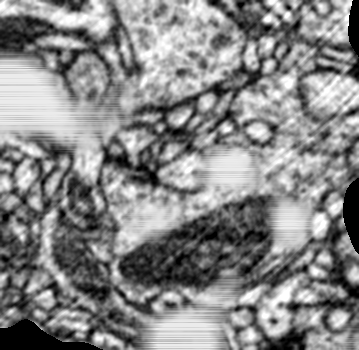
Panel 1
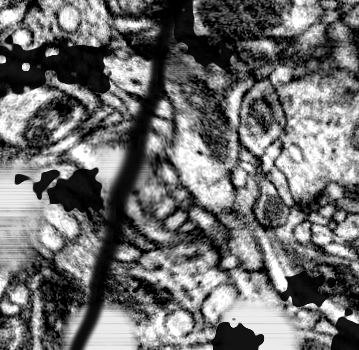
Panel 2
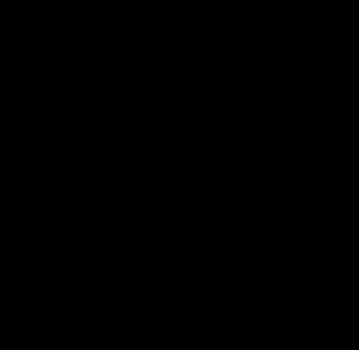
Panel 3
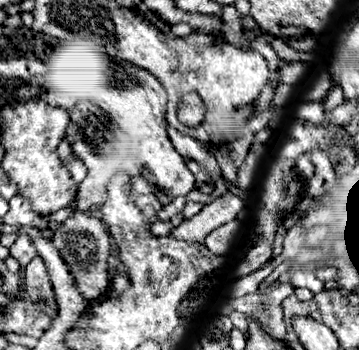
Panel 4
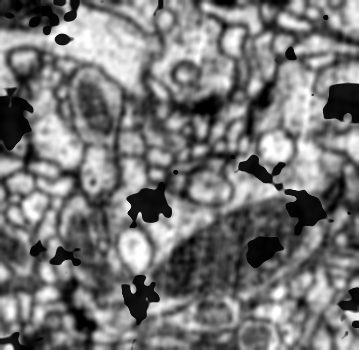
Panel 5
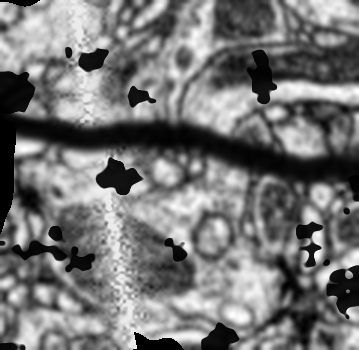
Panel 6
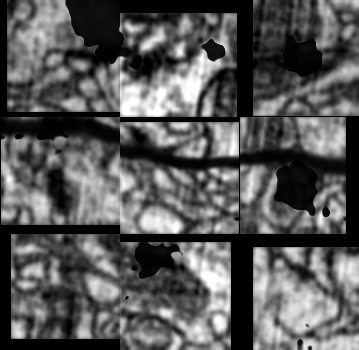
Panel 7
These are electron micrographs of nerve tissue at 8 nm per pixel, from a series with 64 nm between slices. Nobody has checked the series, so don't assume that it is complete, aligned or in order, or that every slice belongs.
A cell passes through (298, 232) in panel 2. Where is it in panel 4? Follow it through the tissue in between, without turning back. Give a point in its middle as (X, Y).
(37, 285)

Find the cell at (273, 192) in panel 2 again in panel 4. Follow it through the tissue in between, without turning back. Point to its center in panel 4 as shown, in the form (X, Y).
(81, 241)

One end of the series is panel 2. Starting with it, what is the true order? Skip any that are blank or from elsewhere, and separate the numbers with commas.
2, 7, 4, 6, 5, 1

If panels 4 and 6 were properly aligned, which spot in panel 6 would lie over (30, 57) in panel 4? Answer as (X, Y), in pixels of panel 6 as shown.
(300, 74)

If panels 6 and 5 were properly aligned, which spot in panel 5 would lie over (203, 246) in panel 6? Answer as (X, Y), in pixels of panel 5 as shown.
(143, 258)

